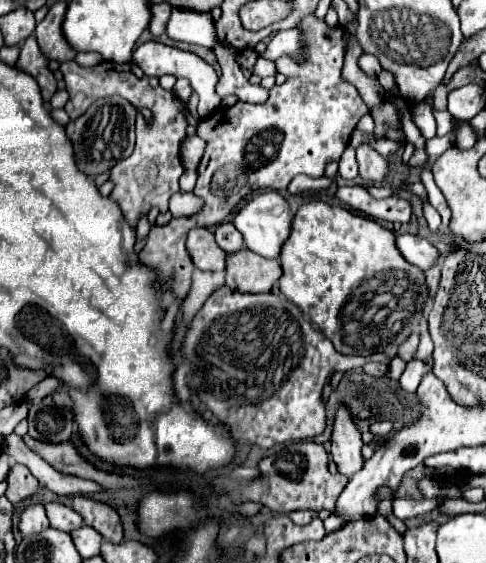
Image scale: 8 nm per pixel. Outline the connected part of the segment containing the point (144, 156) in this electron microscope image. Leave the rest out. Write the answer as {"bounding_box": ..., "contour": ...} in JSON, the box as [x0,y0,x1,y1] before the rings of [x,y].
{"bounding_box":[61,61,189,227],"contour":[[[75,61],[61,63],[61,73],[69,91],[69,101],[65,111],[71,119],[79,119],[95,99],[105,95],[121,95],[133,107],[151,109],[155,115],[155,123],[151,127],[145,125],[143,115],[137,117],[137,145],[129,159],[123,159],[111,169],[111,183],[115,185],[111,191],[111,199],[123,211],[123,217],[131,225],[137,227],[137,221],[151,211],[151,207],[159,207],[161,213],[167,213],[169,197],[179,191],[179,177],[185,173],[181,163],[181,143],[187,137],[187,111],[189,103],[179,99],[175,93],[161,89],[155,77],[147,77],[135,63],[113,63],[101,61],[95,67],[79,67]]]}

